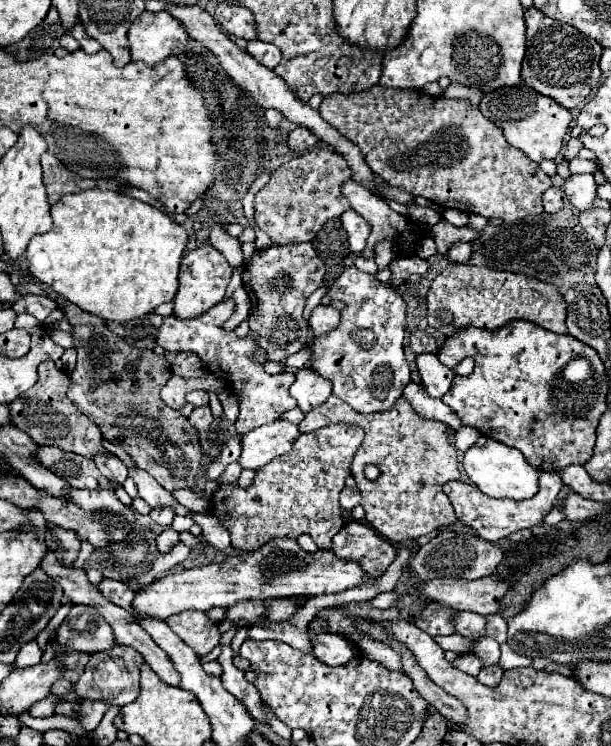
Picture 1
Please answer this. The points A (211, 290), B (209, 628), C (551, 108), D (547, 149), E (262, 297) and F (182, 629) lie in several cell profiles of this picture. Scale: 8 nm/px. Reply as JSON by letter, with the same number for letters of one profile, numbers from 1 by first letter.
{"A":1,"B":2,"C":3,"D":3,"E":4,"F":2}

